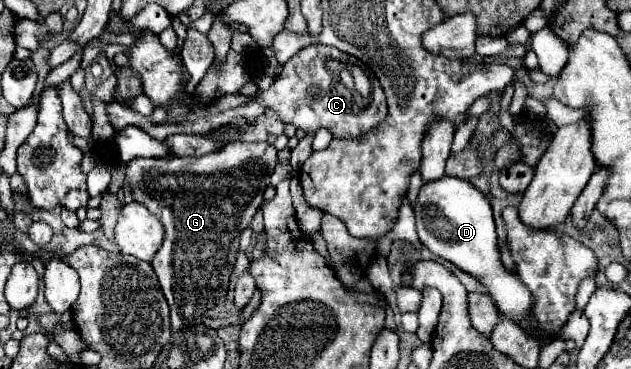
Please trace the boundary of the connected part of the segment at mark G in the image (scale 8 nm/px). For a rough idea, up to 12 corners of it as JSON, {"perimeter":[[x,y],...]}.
{"perimeter":[[267,142],[133,158],[165,228],[171,330],[225,310],[239,238],[277,166]]}

